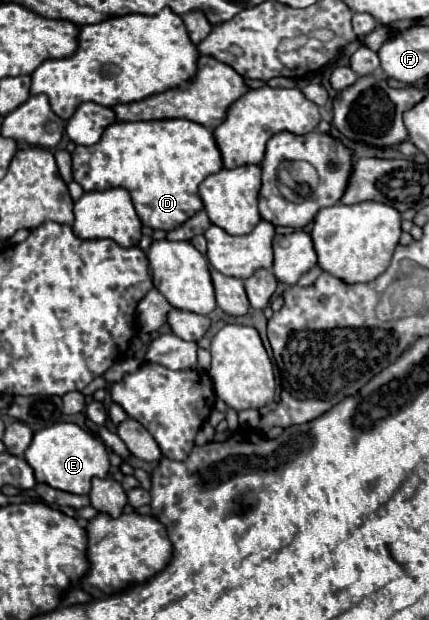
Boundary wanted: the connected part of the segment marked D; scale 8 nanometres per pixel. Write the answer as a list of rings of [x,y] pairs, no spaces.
[[[149,120],[149,122],[115,122],[113,126],[109,126],[105,132],[103,132],[103,138],[93,144],[93,146],[77,146],[75,152],[73,152],[73,180],[79,182],[83,186],[85,192],[91,192],[91,190],[107,190],[107,188],[115,188],[115,186],[121,186],[125,190],[129,190],[131,194],[131,200],[133,200],[133,206],[141,218],[141,222],[149,228],[159,228],[159,230],[173,230],[177,226],[181,226],[183,222],[187,222],[191,216],[195,216],[199,210],[203,210],[203,200],[199,198],[199,184],[219,172],[223,168],[223,158],[221,158],[221,152],[217,148],[217,142],[215,142],[215,136],[209,128],[197,124],[197,122],[191,122],[191,120]]]

